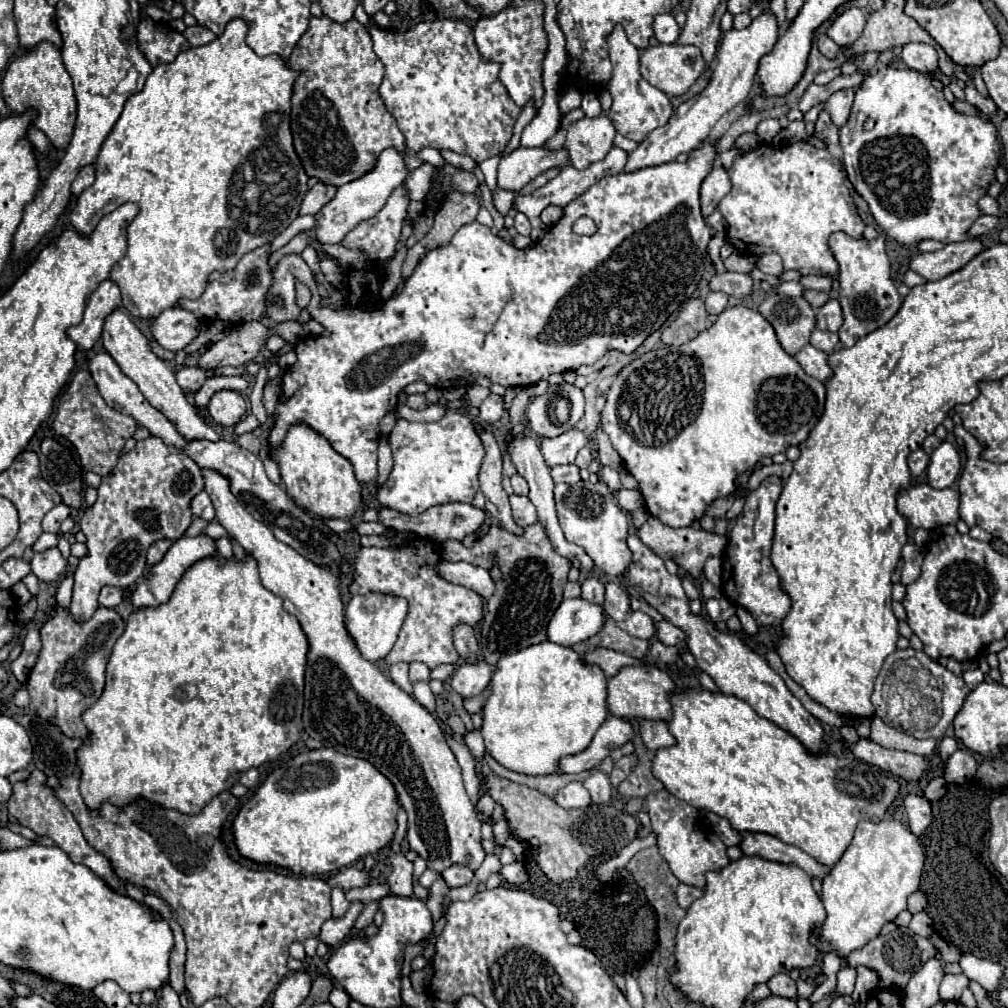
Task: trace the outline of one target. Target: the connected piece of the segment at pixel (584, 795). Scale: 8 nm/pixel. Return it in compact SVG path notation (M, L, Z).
M570 782L568 786L564 786L556 798L554 798L562 808L572 810L572 808L586 808L590 804L590 794L588 790L582 786L582 782Z

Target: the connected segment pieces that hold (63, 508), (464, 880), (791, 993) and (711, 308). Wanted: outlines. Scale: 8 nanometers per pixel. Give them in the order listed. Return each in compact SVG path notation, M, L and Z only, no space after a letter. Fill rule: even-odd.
M58 504L54 506L42 520L42 530L44 532L52 532L52 534L60 534L60 524L62 520L66 520L70 514L70 508L66 504Z
M454 864L442 872L442 878L448 884L448 888L458 888L458 886L466 886L474 878L474 874L466 866Z
M788 974L772 976L766 984L768 984L768 988L770 988L770 992L772 992L772 994L796 1000L796 982L794 982Z
M710 292L710 296L704 302L706 302L706 310L710 314L720 314L728 306L730 298L724 292Z

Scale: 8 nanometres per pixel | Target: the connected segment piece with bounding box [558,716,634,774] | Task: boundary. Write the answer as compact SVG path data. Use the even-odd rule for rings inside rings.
M610 716L596 732L592 744L574 756L566 756L560 760L560 770L558 772L568 772L568 774L576 774L576 772L584 772L590 768L596 768L612 750L624 746L626 742L630 742L634 736L632 724L624 718L618 716Z

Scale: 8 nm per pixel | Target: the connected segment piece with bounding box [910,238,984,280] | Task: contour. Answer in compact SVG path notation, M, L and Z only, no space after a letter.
M964 240L964 242L954 242L946 244L942 250L928 252L928 254L916 254L910 260L910 270L916 274L924 276L926 280L940 280L956 270L960 270L964 264L968 264L980 250L982 250L980 240Z

